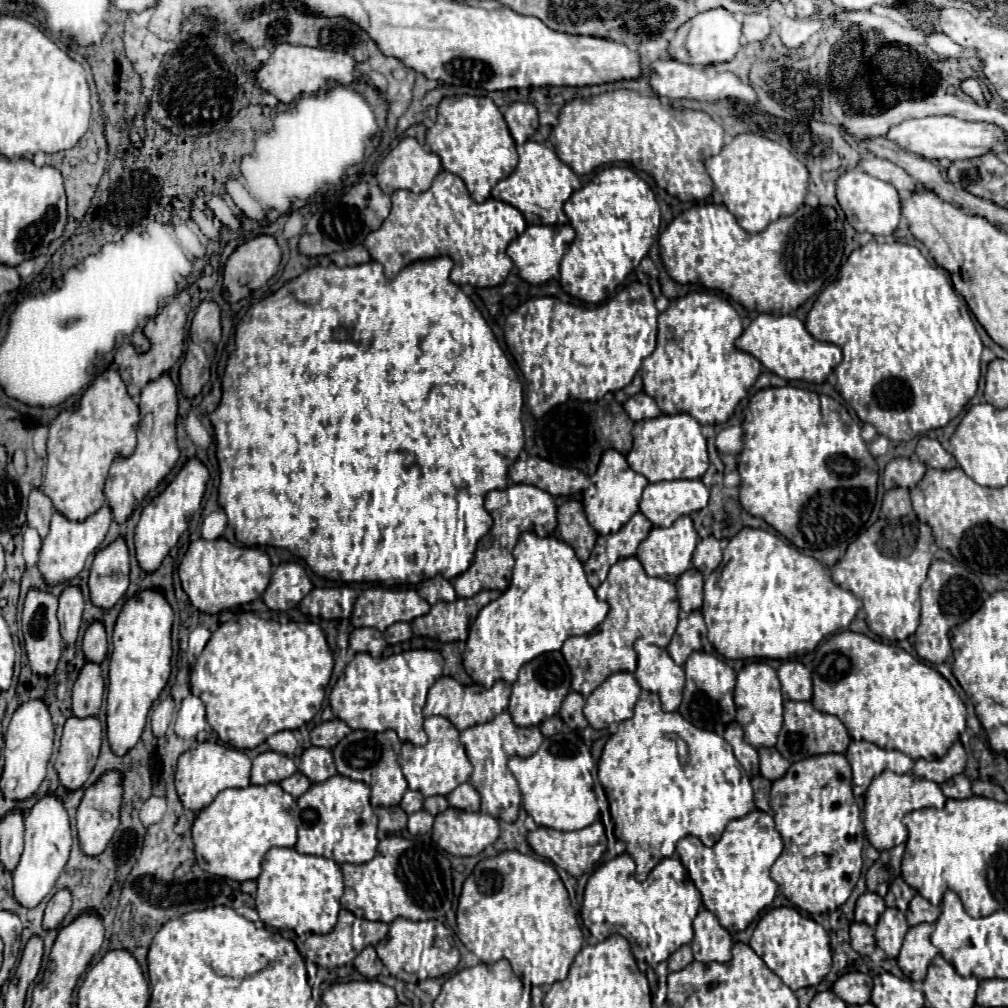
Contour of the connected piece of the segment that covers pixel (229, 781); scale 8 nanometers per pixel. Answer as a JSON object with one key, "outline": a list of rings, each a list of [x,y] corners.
{"outline":[[[202,742],[196,748],[186,750],[178,758],[178,766],[176,766],[178,796],[184,804],[184,808],[198,812],[198,810],[206,808],[216,798],[216,794],[222,792],[224,788],[250,786],[250,768],[252,768],[252,762],[242,750],[236,750],[232,746],[224,746],[218,742]]]}

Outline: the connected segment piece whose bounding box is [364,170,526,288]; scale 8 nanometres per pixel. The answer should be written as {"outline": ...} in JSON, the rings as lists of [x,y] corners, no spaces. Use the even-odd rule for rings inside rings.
{"outline":[[[446,170],[434,178],[430,190],[426,192],[396,192],[392,194],[392,210],[388,218],[364,240],[372,260],[384,266],[384,276],[388,280],[392,280],[404,266],[416,260],[450,256],[454,262],[450,280],[458,286],[470,284],[486,288],[504,282],[512,268],[512,260],[508,258],[506,248],[526,230],[524,216],[518,208],[494,198],[488,198],[482,204],[474,202],[464,182]]]}

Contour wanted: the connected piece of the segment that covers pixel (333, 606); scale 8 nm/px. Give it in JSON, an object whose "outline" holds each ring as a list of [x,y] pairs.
{"outline":[[[314,588],[312,594],[306,594],[300,602],[300,610],[310,618],[340,618],[340,588]]]}

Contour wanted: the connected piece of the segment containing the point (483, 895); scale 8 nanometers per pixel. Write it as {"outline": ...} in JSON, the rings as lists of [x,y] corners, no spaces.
{"outline":[[[518,850],[500,852],[494,858],[484,858],[476,864],[474,872],[464,882],[456,916],[460,942],[484,964],[492,964],[500,958],[506,958],[529,993],[533,986],[564,980],[574,956],[580,952],[584,942],[576,912],[570,904],[568,892],[556,868],[544,859],[520,854]]]}

